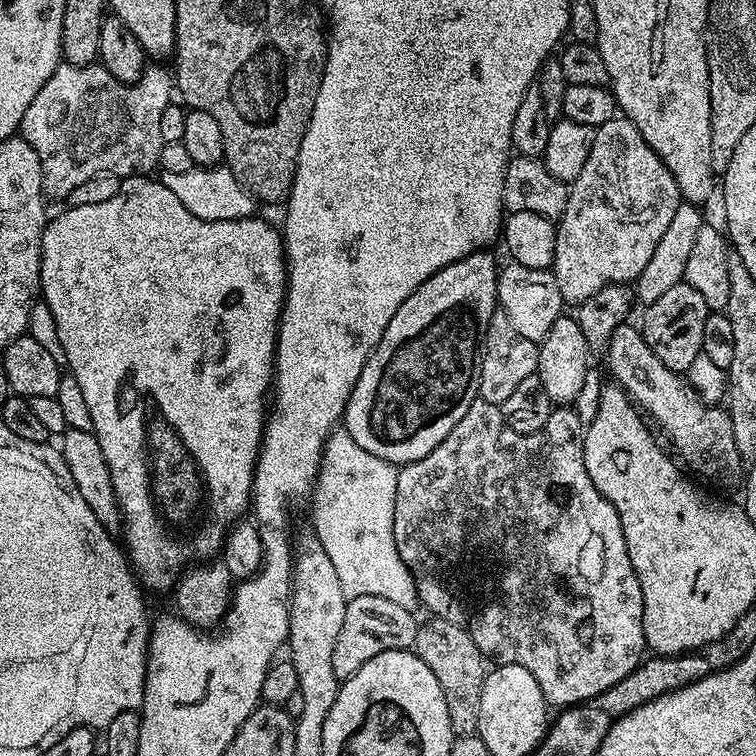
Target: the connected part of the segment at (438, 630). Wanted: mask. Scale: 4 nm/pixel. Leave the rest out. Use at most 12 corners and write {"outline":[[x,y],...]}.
{"outline":[[452,618],[414,651],[438,678],[453,737],[475,736],[486,657]]}

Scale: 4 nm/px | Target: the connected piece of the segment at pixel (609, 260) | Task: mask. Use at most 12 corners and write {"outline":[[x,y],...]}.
{"outline":[[634,122],[595,129],[550,271],[578,306],[646,270],[681,203]]}

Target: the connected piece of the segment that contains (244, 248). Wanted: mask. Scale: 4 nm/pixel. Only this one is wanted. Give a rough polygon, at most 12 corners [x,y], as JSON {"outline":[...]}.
{"outline":[[148,174],[42,234],[145,589],[249,511],[288,286]]}

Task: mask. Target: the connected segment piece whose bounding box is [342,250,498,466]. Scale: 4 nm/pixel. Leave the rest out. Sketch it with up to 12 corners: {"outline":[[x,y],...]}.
{"outline":[[488,250],[386,326],[342,417],[370,454],[426,458],[477,403],[498,311]]}

